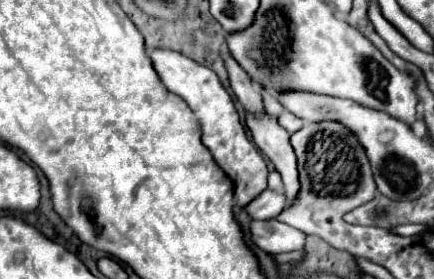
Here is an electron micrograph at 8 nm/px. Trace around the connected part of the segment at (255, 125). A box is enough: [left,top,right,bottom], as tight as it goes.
[245,112,299,204]

